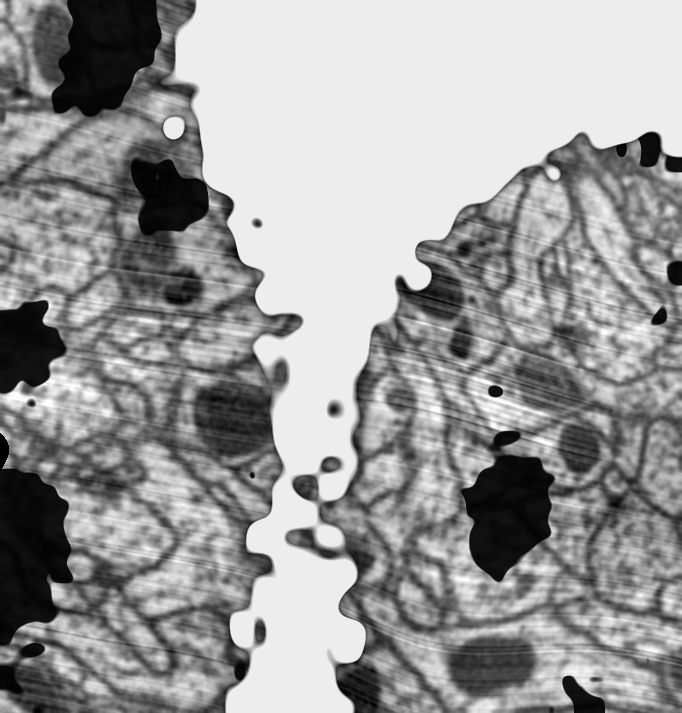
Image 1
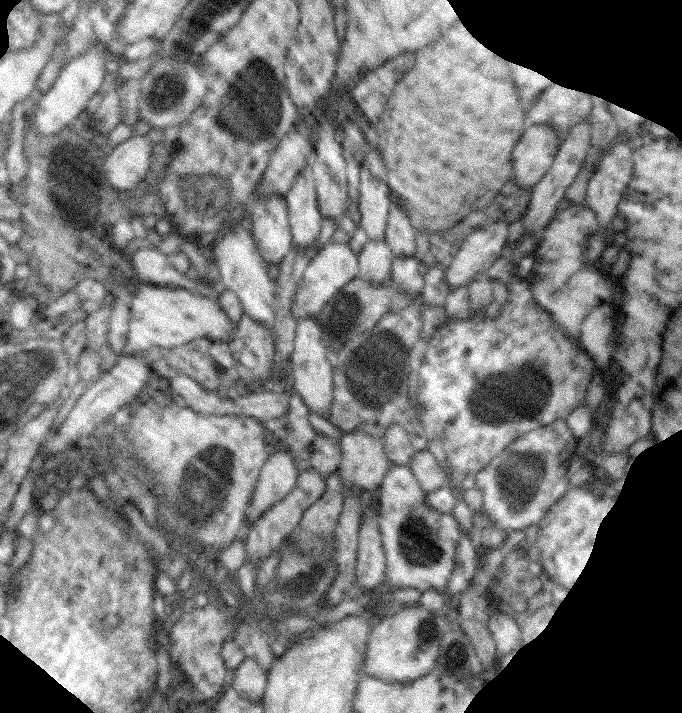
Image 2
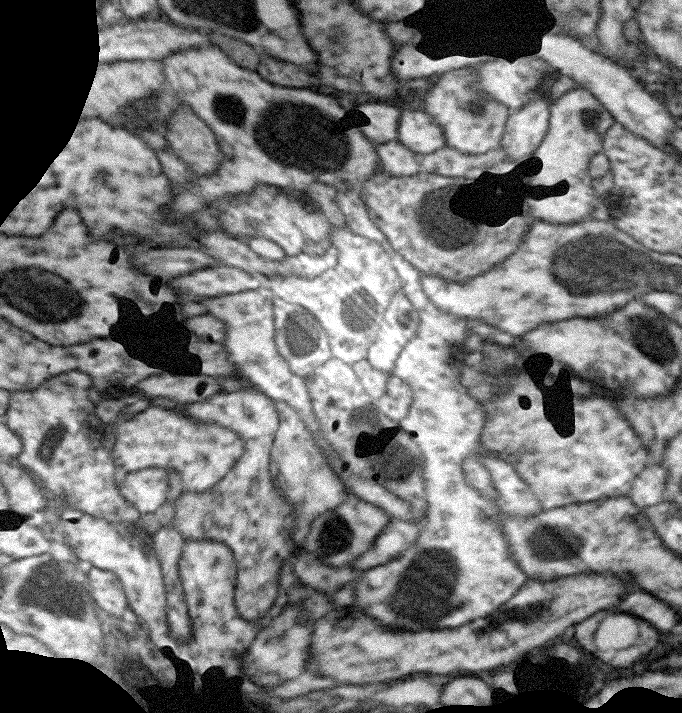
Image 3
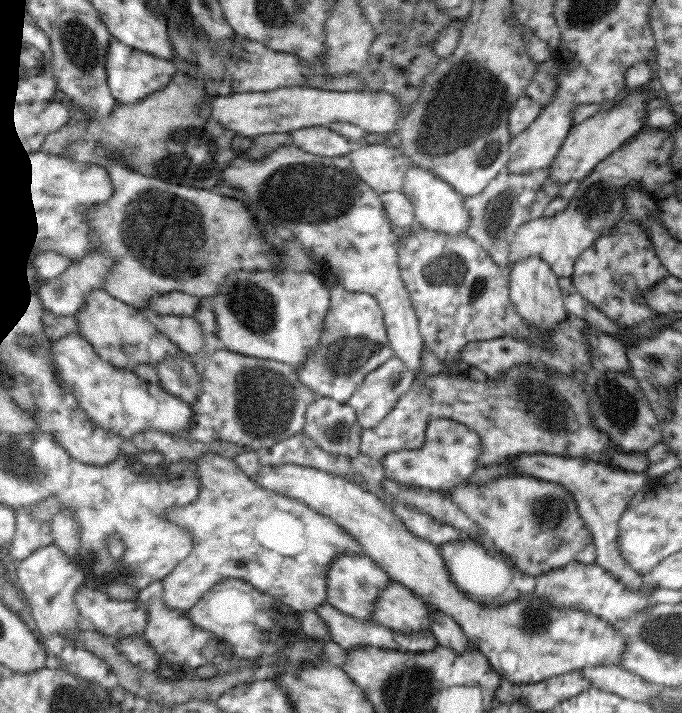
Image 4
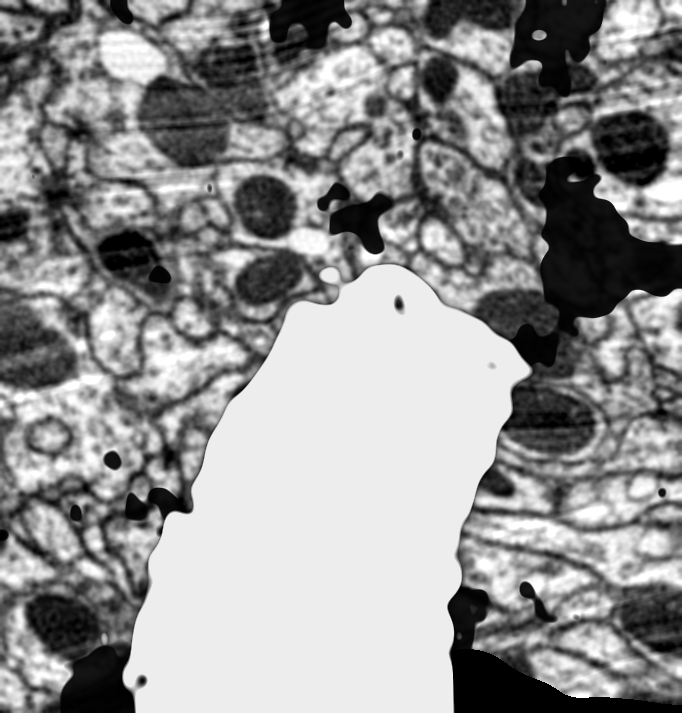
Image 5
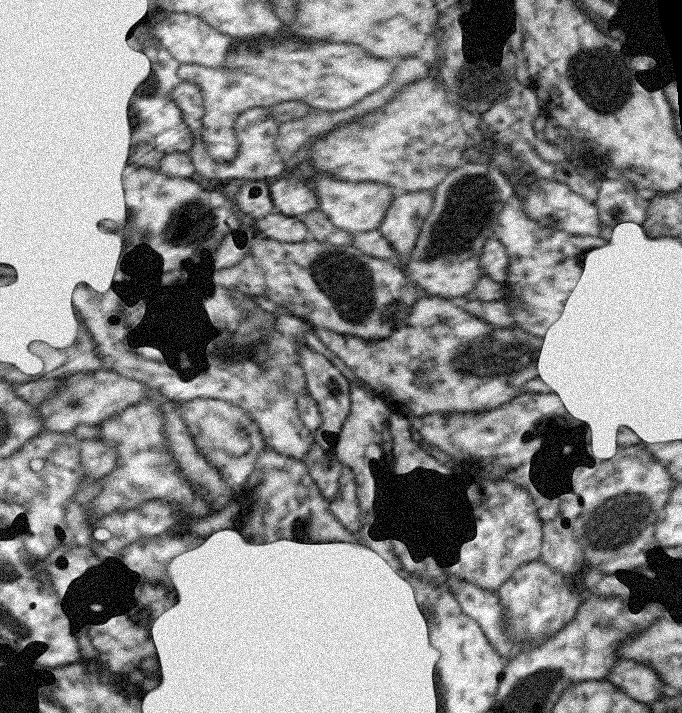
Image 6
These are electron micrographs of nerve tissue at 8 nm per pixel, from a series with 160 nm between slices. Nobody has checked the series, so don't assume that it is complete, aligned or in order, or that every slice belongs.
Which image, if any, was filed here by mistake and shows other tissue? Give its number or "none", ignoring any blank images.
2

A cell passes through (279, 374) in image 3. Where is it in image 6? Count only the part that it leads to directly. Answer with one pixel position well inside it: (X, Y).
(146, 473)

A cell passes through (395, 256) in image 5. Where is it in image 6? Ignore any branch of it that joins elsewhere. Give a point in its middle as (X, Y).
(263, 380)

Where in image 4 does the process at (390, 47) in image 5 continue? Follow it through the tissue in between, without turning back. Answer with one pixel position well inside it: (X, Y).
(383, 168)

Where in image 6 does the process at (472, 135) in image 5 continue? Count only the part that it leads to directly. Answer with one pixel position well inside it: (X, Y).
(292, 198)

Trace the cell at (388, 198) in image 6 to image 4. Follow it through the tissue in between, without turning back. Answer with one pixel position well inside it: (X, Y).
(459, 123)

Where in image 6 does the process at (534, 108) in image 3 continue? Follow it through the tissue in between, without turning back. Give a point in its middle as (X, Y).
(403, 223)

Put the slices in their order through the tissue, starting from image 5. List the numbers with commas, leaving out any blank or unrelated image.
5, 4, 1, 3, 6

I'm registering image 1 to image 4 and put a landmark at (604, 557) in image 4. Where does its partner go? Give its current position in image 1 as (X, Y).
(587, 588)

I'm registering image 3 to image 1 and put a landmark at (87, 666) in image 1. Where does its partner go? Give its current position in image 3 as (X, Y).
(124, 588)

